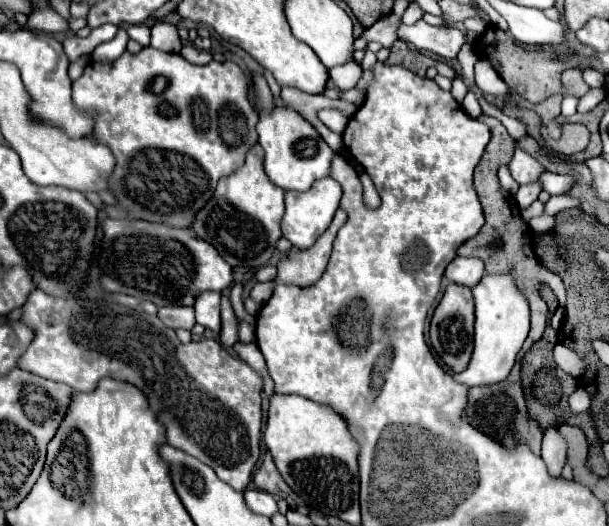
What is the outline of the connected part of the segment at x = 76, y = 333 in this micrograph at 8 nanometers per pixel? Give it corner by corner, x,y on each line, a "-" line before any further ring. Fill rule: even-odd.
35,289
23,305
23,323
33,327
35,339
25,351
19,367
37,373
45,379
65,383
75,391
95,391
103,377
125,381
141,389
149,401
149,409
165,427
167,443
193,455
205,465
213,467
219,479
237,491
249,483
251,471
259,459
261,441
261,377
237,355
227,351
215,339
199,343
181,343
173,329
165,327
157,317
127,309
105,299
89,297
53,297
43,289

